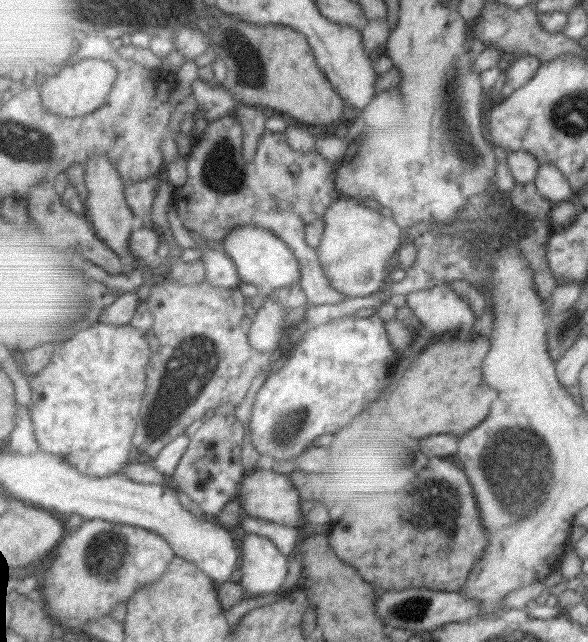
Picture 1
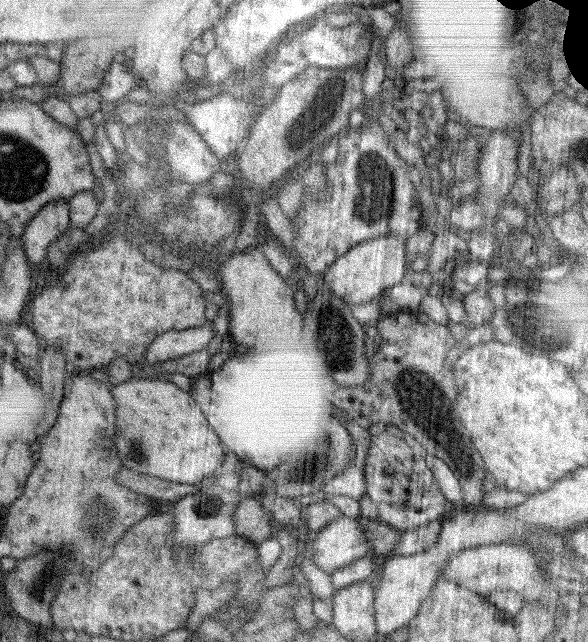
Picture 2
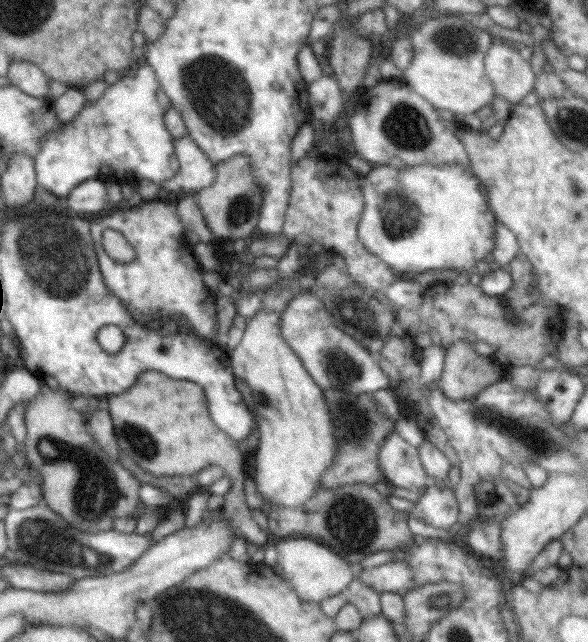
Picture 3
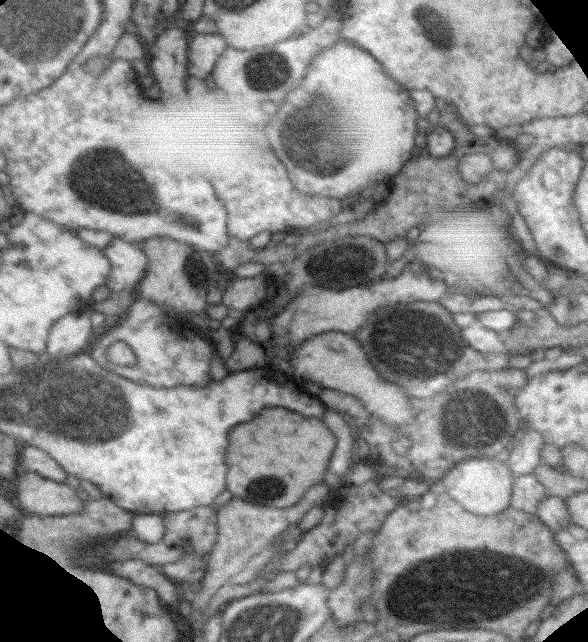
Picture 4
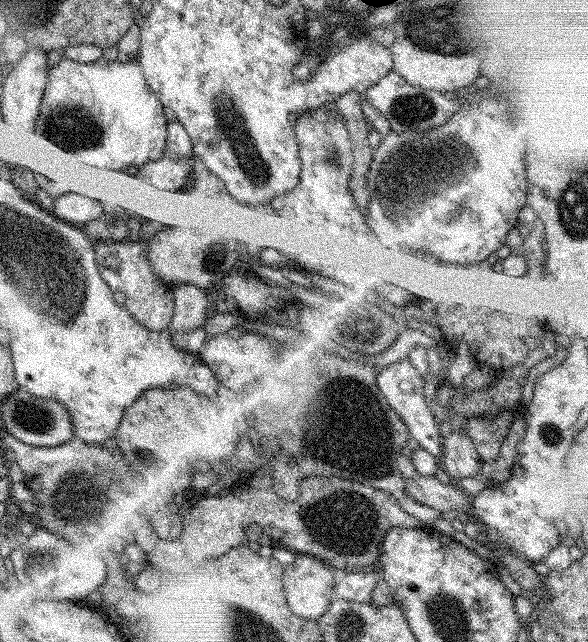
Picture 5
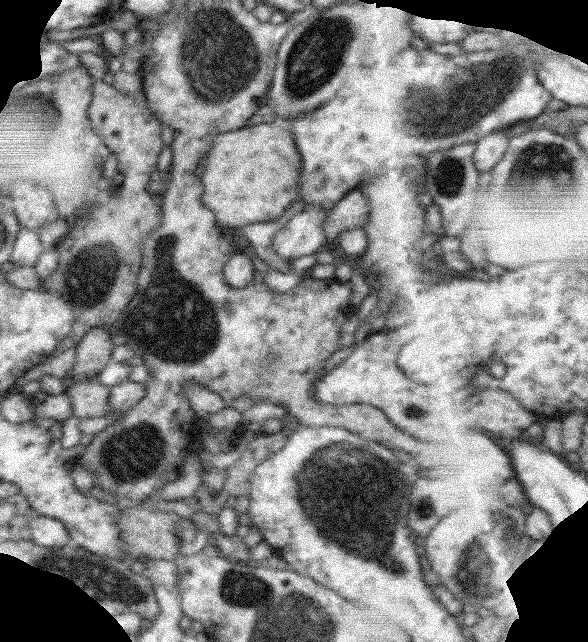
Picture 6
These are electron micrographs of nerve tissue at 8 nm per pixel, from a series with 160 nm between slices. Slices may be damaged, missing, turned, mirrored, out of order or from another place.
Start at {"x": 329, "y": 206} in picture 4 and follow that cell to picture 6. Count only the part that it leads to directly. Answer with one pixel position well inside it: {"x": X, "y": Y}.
{"x": 367, "y": 376}

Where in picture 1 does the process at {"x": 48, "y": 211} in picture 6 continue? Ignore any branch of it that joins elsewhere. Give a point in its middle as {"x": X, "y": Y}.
{"x": 264, "y": 494}

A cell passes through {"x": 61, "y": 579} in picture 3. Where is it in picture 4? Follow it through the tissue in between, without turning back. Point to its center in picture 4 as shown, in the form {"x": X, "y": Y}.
{"x": 444, "y": 568}

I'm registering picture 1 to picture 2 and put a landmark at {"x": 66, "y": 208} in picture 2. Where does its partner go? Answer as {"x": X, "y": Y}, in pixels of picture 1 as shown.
{"x": 530, "y": 157}

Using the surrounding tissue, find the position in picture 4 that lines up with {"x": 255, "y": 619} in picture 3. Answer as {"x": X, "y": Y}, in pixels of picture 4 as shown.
{"x": 470, "y": 554}

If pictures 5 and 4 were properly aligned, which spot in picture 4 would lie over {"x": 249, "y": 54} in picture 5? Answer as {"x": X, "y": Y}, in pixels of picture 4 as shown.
{"x": 105, "y": 133}

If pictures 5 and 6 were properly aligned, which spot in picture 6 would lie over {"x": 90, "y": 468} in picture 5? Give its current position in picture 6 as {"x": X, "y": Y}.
{"x": 243, "y": 83}

